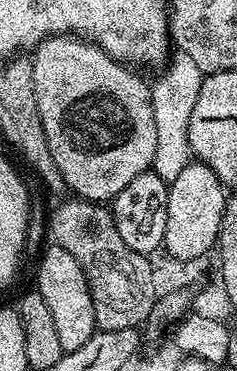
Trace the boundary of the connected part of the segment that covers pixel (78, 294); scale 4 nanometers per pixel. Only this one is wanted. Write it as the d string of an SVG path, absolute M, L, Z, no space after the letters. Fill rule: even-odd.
M47 245L42 252L42 259L38 262L36 292L44 296L44 304L48 304L48 309L52 311L60 339L60 348L64 352L75 350L85 344L96 332L92 296L88 288L88 280L84 276L84 268L80 268L72 252L64 252L64 248L59 246Z

